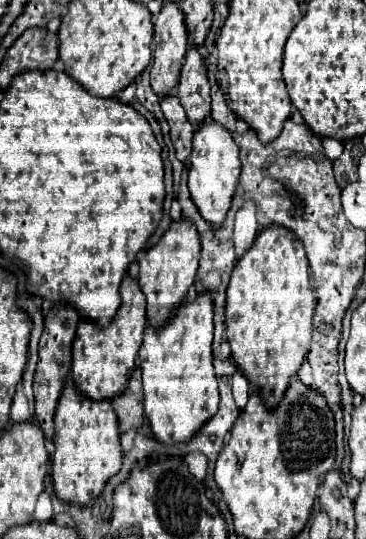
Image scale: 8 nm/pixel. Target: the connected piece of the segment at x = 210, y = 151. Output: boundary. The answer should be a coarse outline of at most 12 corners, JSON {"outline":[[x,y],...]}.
{"outline":[[212,118],[194,132],[188,188],[202,218],[220,226],[240,160]]}

